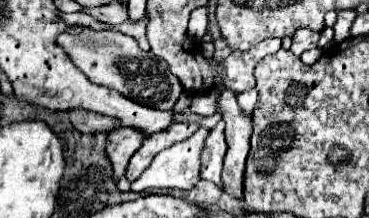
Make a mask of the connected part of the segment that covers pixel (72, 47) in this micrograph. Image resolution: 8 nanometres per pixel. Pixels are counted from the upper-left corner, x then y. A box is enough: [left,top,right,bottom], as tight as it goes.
[58,28,182,110]

